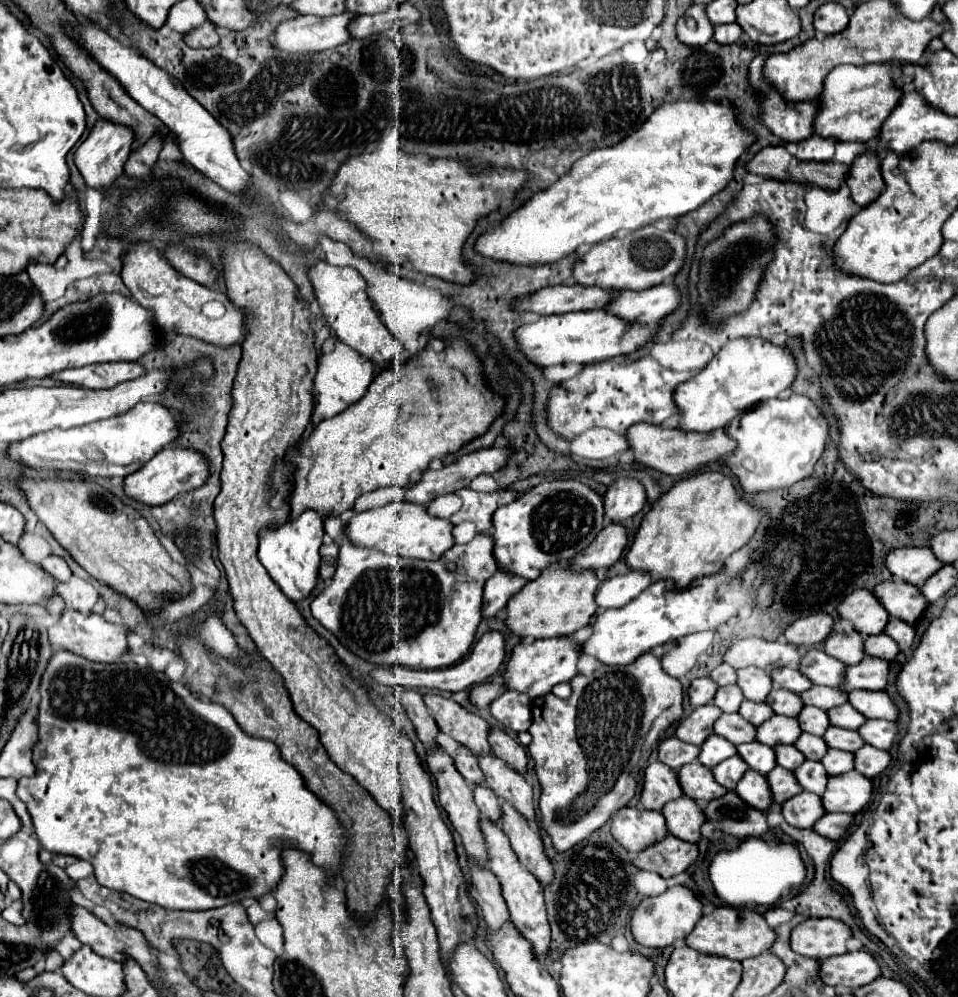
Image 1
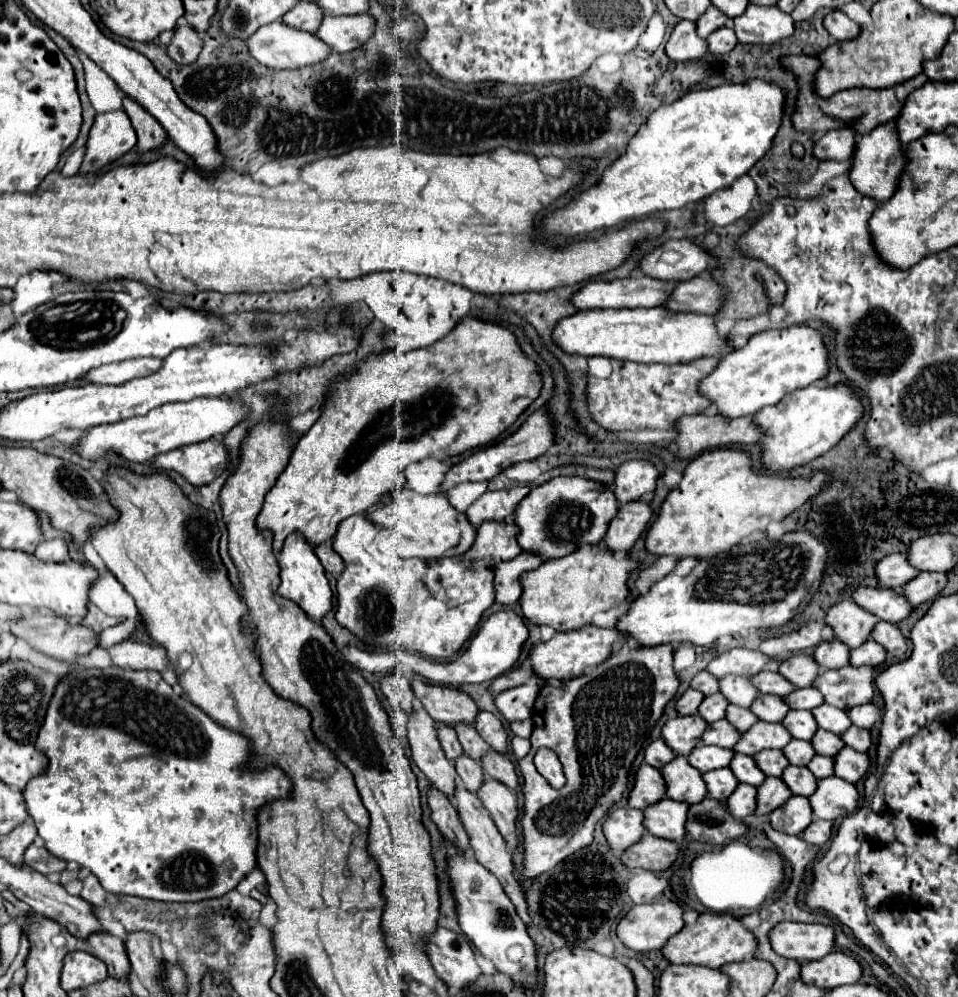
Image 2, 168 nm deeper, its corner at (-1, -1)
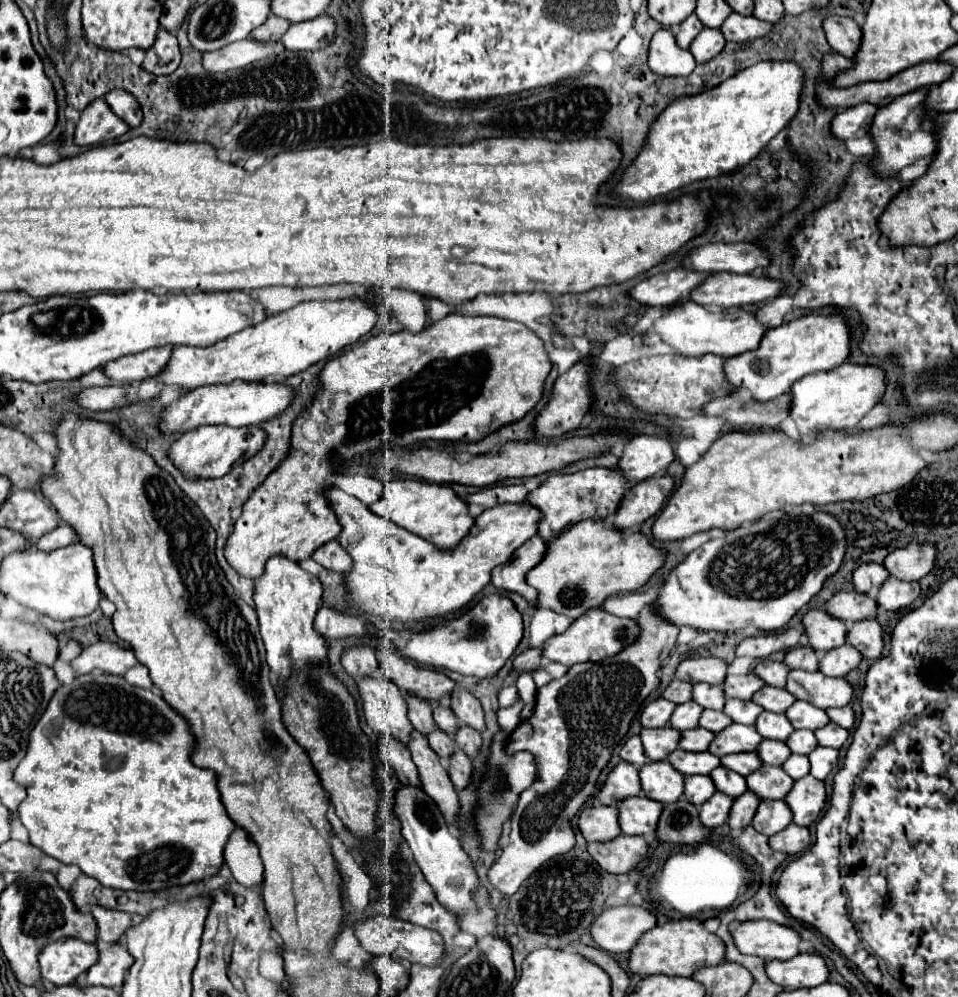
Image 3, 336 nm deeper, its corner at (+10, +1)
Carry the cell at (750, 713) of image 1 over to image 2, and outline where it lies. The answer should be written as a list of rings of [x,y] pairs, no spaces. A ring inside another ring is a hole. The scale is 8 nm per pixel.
[[[730,704],[730,706],[728,706],[726,720],[732,722],[740,732],[746,732],[748,728],[752,728],[752,726],[758,722],[758,716],[756,716],[752,710],[748,710],[748,708],[742,708],[742,706],[736,706],[736,704]]]

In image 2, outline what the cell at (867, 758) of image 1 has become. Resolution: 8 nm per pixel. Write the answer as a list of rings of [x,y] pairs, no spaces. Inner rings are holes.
[[[844,746],[840,750],[840,754],[834,756],[834,772],[838,778],[856,784],[858,780],[862,780],[870,770],[870,756],[858,750],[852,750],[848,746]]]

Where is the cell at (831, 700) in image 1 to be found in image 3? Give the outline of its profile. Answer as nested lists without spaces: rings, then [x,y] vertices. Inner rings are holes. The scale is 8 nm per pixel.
[[[763,686],[761,690],[757,690],[751,698],[757,706],[761,706],[763,710],[771,710],[771,712],[785,712],[793,702],[795,696],[785,692],[785,688],[773,688],[773,686]]]

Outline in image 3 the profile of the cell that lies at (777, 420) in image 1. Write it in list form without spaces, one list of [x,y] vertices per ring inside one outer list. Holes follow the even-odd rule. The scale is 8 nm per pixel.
[[[845,362],[833,370],[815,372],[797,380],[797,384],[793,384],[791,388],[793,392],[791,414],[799,426],[801,438],[809,438],[817,430],[827,430],[827,428],[845,430],[845,428],[857,426],[861,418],[875,404],[883,400],[885,386],[887,386],[887,378],[881,368],[869,366],[869,364],[851,364],[851,362]]]

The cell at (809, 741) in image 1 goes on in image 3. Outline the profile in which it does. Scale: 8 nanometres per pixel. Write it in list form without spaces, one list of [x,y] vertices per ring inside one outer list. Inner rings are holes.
[[[763,740],[759,746],[757,746],[757,756],[761,758],[763,764],[769,764],[769,766],[781,766],[789,756],[789,748],[785,742],[775,742],[775,740]]]

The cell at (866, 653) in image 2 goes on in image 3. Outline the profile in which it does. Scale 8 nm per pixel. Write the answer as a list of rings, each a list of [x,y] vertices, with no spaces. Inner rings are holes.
[[[843,644],[841,648],[833,648],[833,652],[827,652],[819,660],[819,672],[833,678],[843,678],[847,672],[851,672],[861,662],[861,656],[849,648],[849,644]]]

